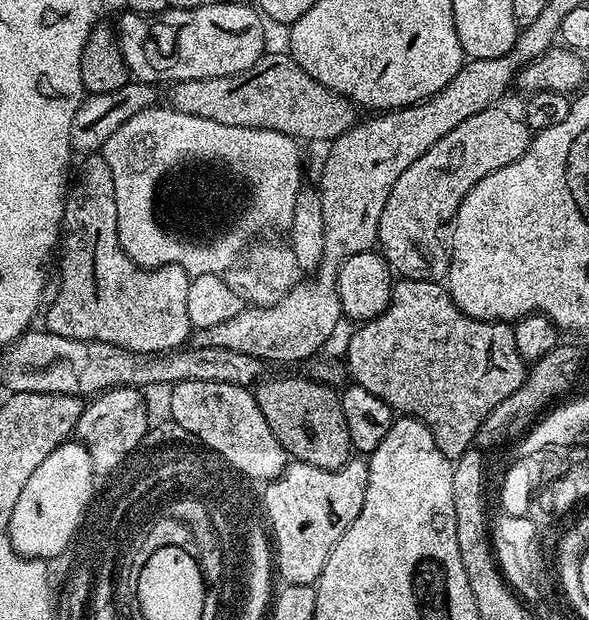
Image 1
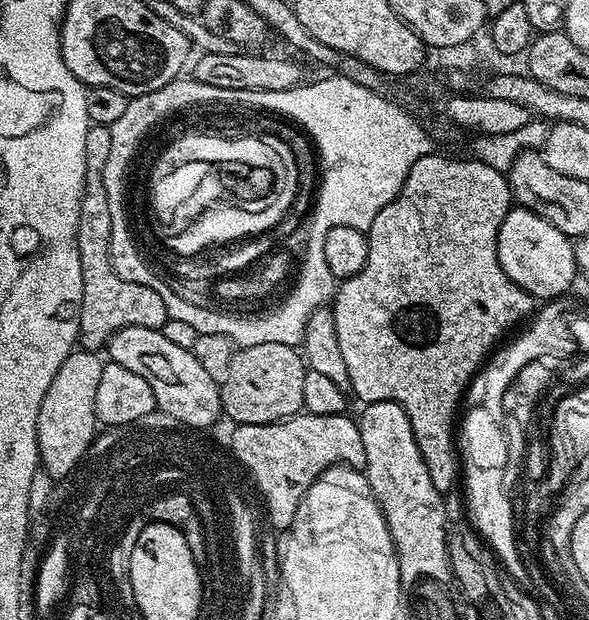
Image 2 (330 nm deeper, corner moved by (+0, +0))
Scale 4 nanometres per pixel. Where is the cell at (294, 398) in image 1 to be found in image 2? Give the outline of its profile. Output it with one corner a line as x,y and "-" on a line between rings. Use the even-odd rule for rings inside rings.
282,342
237,347
230,358
226,378
219,381
223,415
233,425
276,424
301,415
304,407
302,390
308,371
303,355
296,348
282,346

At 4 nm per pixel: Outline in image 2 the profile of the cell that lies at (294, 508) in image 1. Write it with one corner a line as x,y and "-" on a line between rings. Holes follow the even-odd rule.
304,412
299,416
292,416
289,420
280,420
276,424
238,424
235,425
235,435
236,452
239,452
244,461
247,461
248,465
251,465
252,471
256,472
256,476
259,477
258,487
264,487
264,495
268,497
268,507
272,510
273,519
276,524
281,524
285,530
294,522
294,514
298,510
298,502
302,502
302,498
306,494
308,487
324,471
336,465
348,465
349,468
359,469
366,462
366,446
362,446
362,434
360,433
359,423
353,417
351,420
348,414
335,416
334,414
310,414
309,412

